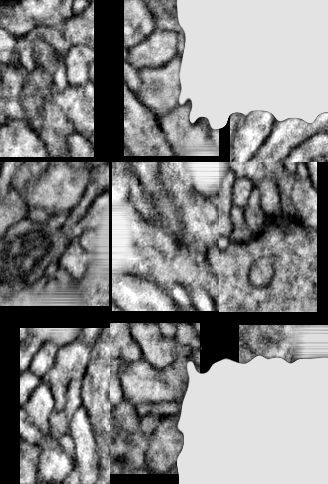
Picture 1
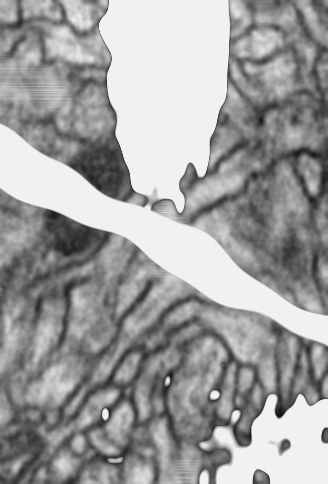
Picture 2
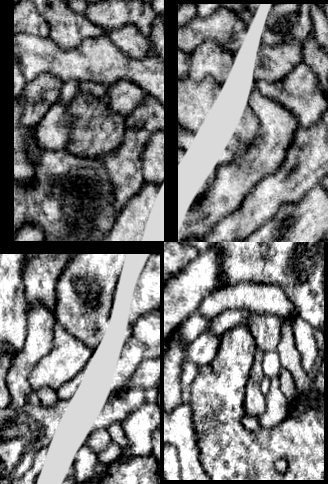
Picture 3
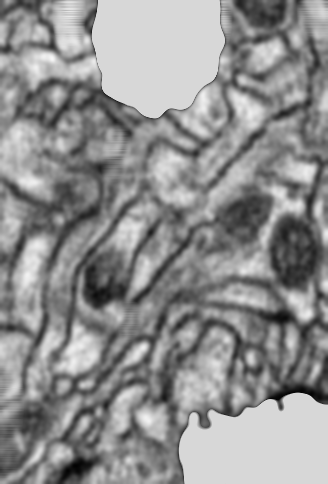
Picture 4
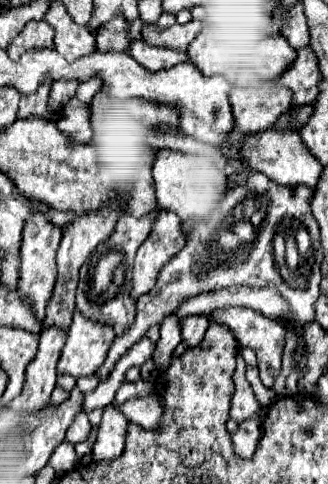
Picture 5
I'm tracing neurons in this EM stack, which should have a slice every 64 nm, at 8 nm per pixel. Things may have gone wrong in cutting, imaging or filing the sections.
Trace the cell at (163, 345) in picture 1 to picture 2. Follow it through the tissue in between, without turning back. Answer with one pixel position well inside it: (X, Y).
(83, 15)

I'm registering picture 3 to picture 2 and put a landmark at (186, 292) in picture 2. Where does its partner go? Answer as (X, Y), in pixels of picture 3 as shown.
(218, 280)

